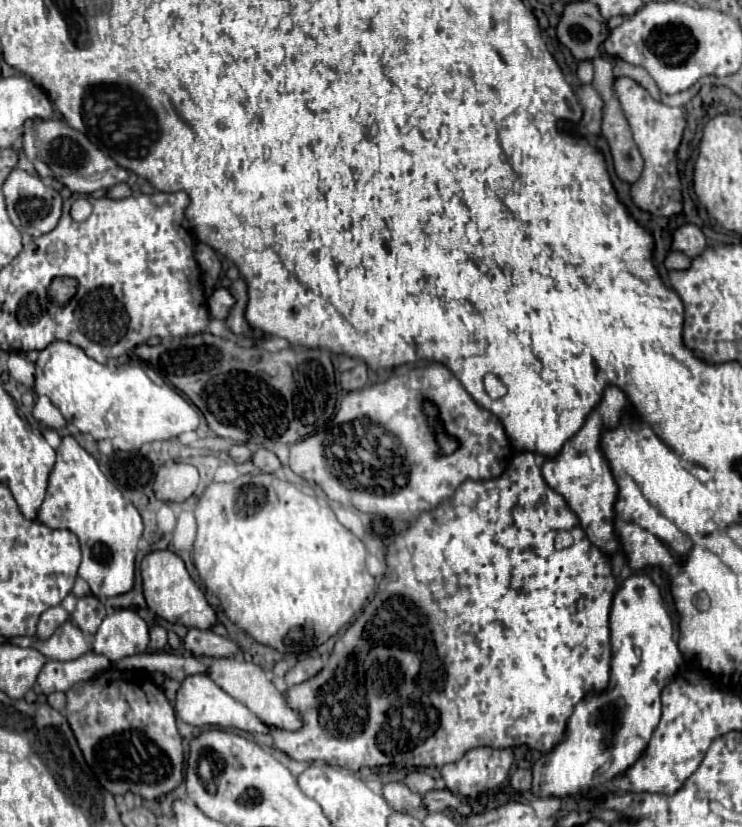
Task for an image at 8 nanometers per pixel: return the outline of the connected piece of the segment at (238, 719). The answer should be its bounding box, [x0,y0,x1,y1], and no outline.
[175,674,269,734]

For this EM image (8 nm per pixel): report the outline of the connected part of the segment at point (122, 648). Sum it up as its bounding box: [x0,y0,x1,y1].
[93,610,149,662]

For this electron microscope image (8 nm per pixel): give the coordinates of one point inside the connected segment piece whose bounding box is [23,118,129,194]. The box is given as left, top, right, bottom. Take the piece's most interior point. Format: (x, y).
(82, 167)

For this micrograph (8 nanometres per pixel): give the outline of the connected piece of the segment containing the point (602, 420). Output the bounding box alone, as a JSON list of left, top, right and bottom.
[541,386,631,556]

